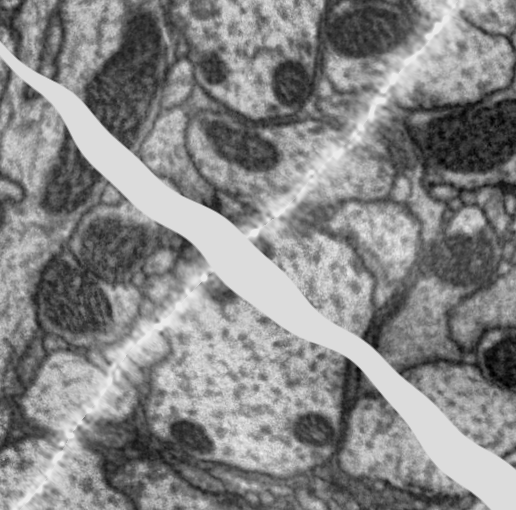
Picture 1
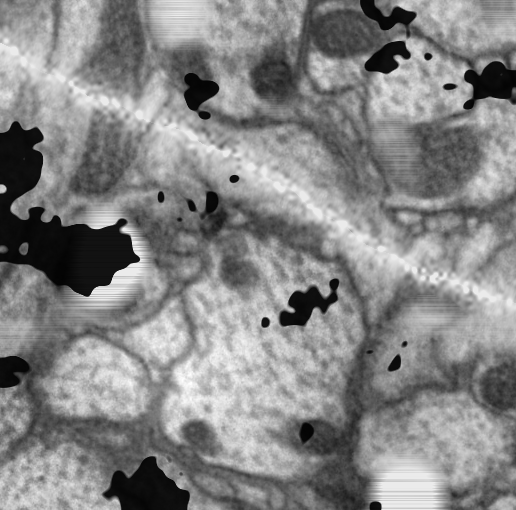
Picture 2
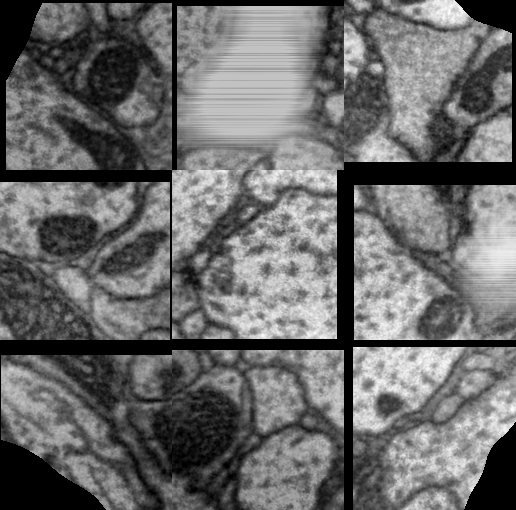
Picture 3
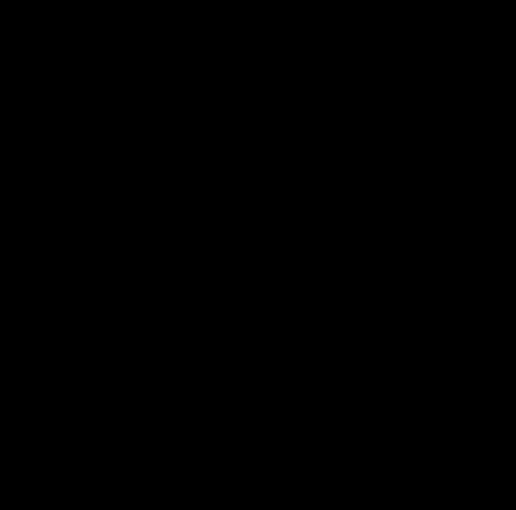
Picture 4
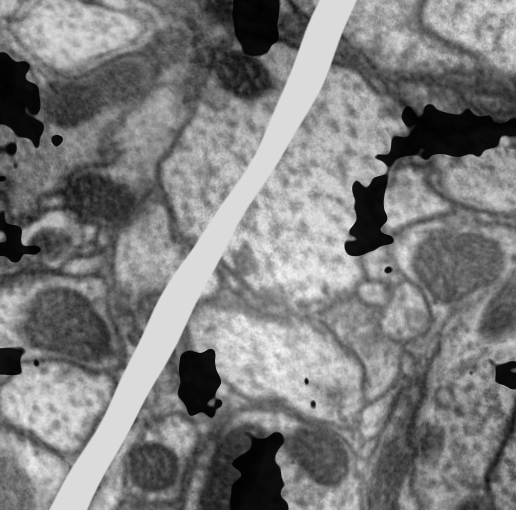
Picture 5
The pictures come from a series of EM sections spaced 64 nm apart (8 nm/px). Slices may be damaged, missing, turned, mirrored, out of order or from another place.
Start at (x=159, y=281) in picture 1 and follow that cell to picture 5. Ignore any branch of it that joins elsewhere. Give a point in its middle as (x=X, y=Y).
(x=378, y=263)

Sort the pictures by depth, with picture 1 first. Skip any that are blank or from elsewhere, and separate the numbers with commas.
1, 2, 3, 5

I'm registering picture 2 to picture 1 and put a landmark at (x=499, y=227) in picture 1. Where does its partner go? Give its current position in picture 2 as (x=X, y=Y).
(x=463, y=249)

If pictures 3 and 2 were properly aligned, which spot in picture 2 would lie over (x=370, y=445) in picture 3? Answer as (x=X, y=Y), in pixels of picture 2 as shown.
(x=151, y=435)

